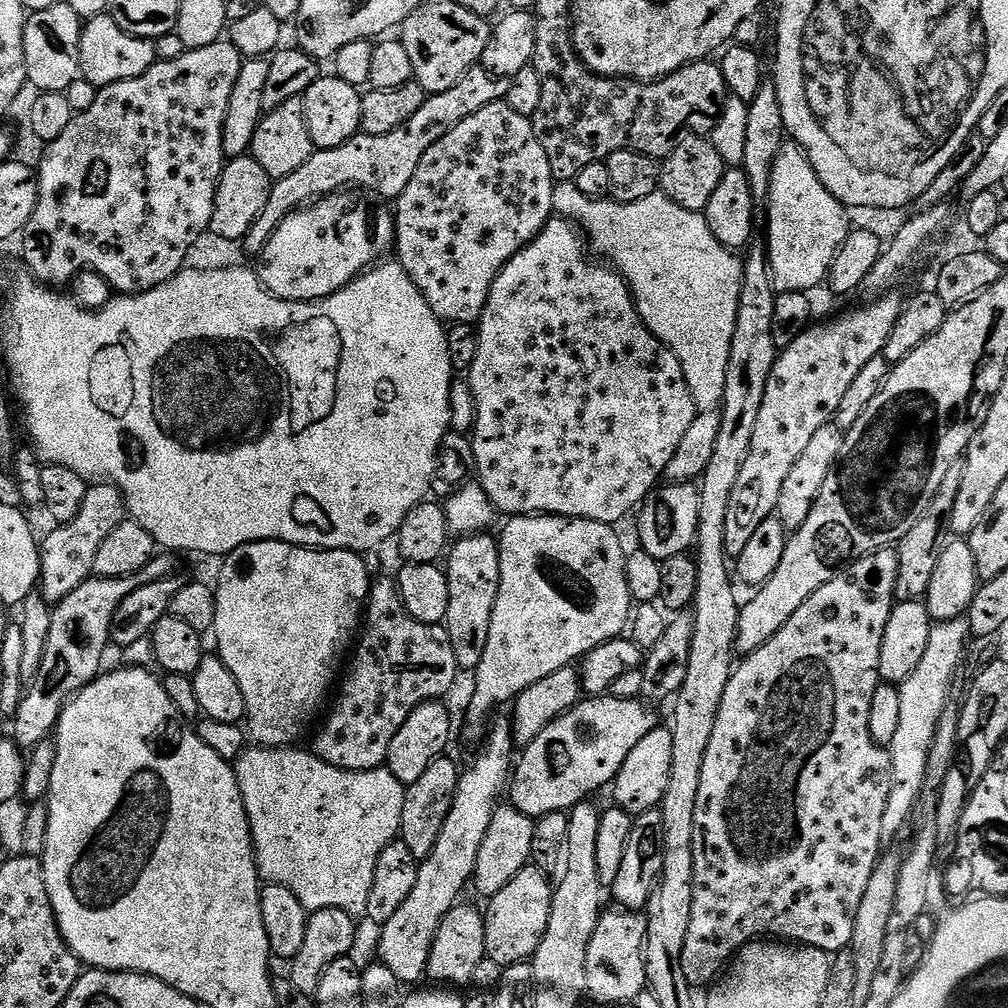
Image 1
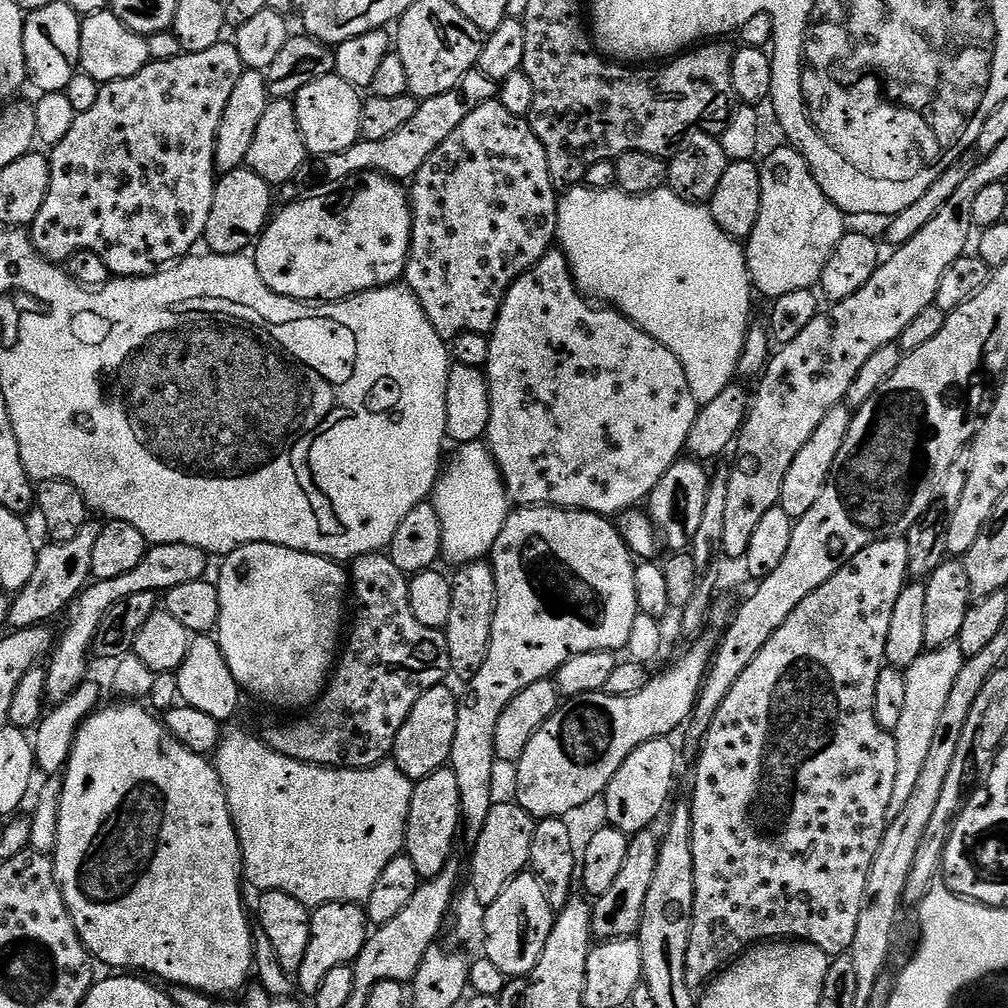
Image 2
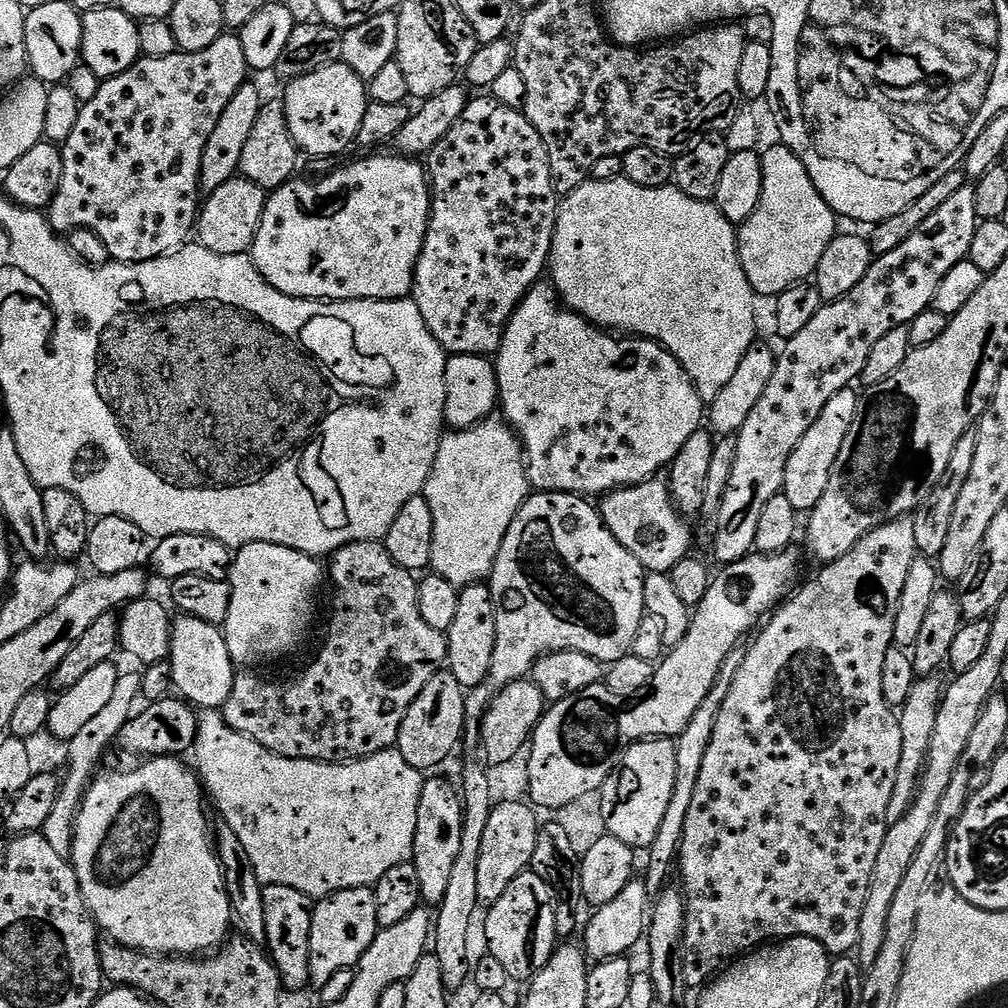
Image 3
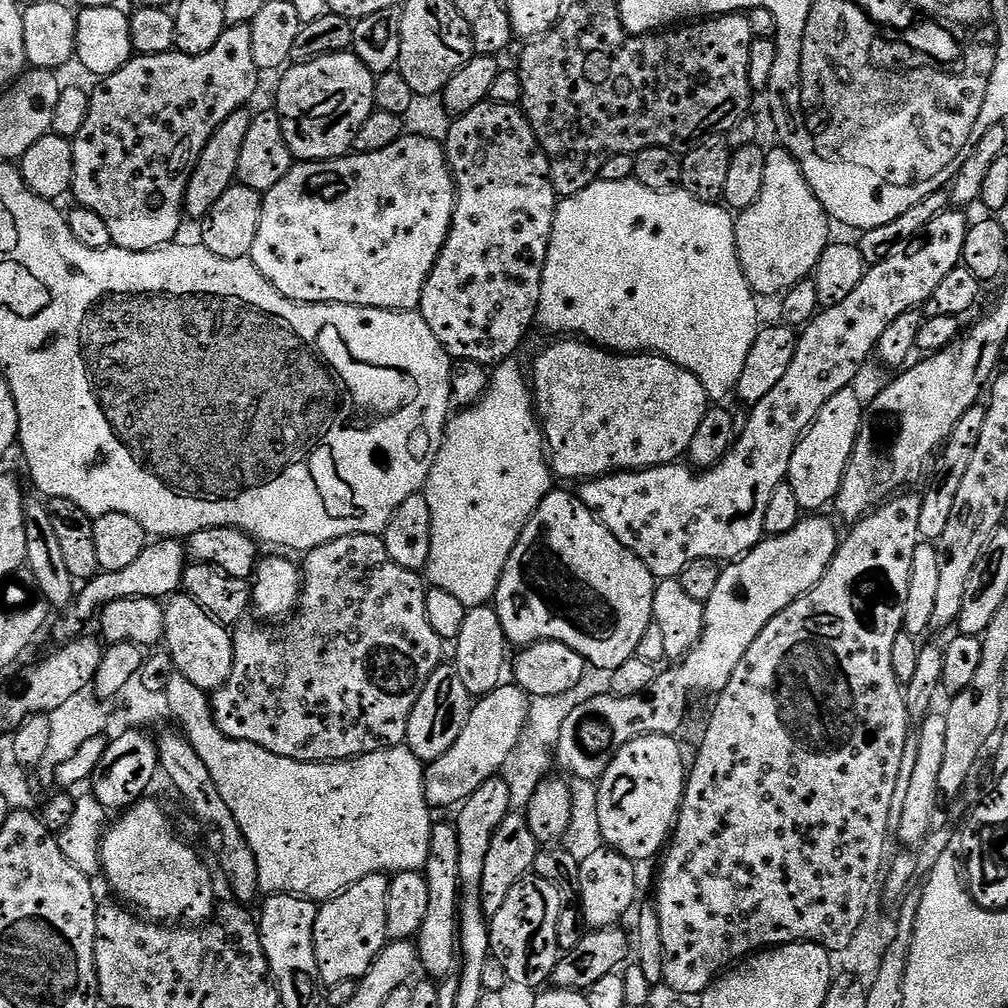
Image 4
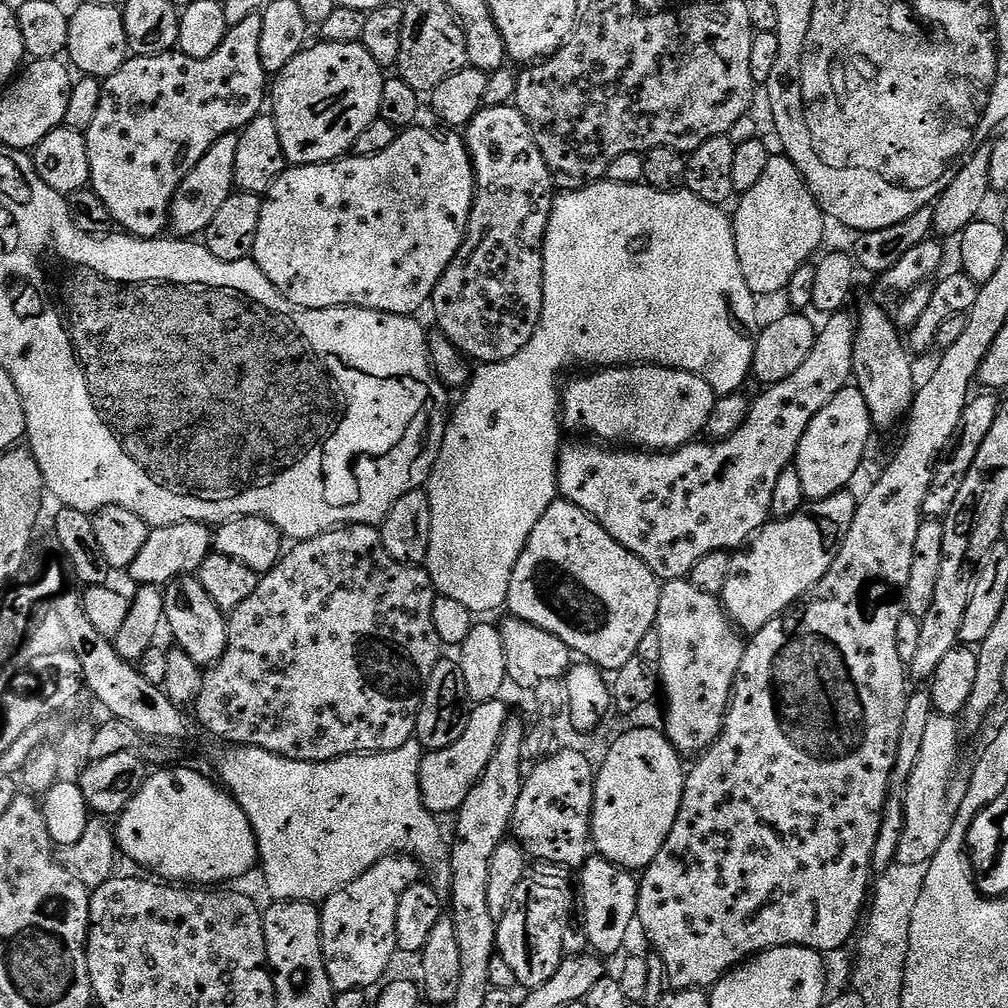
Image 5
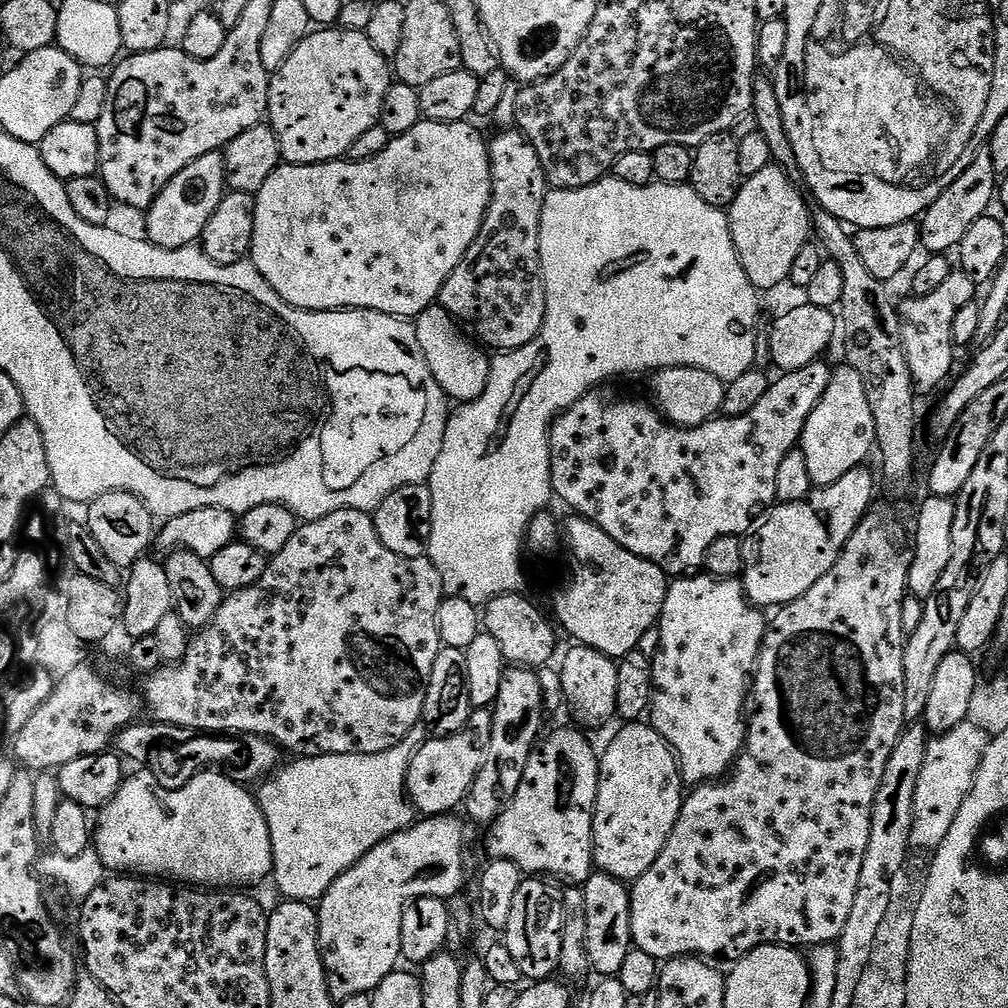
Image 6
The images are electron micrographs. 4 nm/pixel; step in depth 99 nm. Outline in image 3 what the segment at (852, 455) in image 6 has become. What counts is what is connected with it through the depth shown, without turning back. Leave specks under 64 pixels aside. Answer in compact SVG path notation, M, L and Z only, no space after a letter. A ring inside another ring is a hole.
M855 387L842 390L826 402L822 414L818 414L818 422L806 430L802 442L794 446L794 454L790 454L790 462L786 462L786 478L782 495L790 498L794 510L798 514L811 513L812 509L822 502L822 494L826 494L826 486L830 486L830 478L834 466L838 462L838 454L842 454L842 446L846 442L846 434L850 434L850 426L854 426L854 418L858 414L862 400Z

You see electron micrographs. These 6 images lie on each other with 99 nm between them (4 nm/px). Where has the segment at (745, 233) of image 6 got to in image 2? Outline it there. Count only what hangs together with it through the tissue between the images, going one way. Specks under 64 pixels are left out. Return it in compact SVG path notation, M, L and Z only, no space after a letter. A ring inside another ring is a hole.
M791 146L776 148L760 164L762 178L762 210L758 210L758 222L746 241L748 273L752 279L753 289L769 301L778 299L782 294L790 294L793 290L815 289L822 278L822 270L826 262L830 262L830 254L842 242L846 231L845 213L841 212L826 194L822 194L822 186L814 178L810 166Z

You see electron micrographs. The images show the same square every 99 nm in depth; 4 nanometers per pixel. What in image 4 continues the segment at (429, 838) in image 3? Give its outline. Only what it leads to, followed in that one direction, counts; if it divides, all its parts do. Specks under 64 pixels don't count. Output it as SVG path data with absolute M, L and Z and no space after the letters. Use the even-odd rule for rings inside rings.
M433 823L430 834L430 854L426 866L422 869L426 878L426 886L430 890L429 910L426 910L426 922L422 922L422 930L414 938L416 945L416 959L421 969L425 968L427 975L433 981L439 982L451 977L458 968L458 937L460 934L460 902L462 889L460 887L460 871L458 870L458 834L455 823Z

